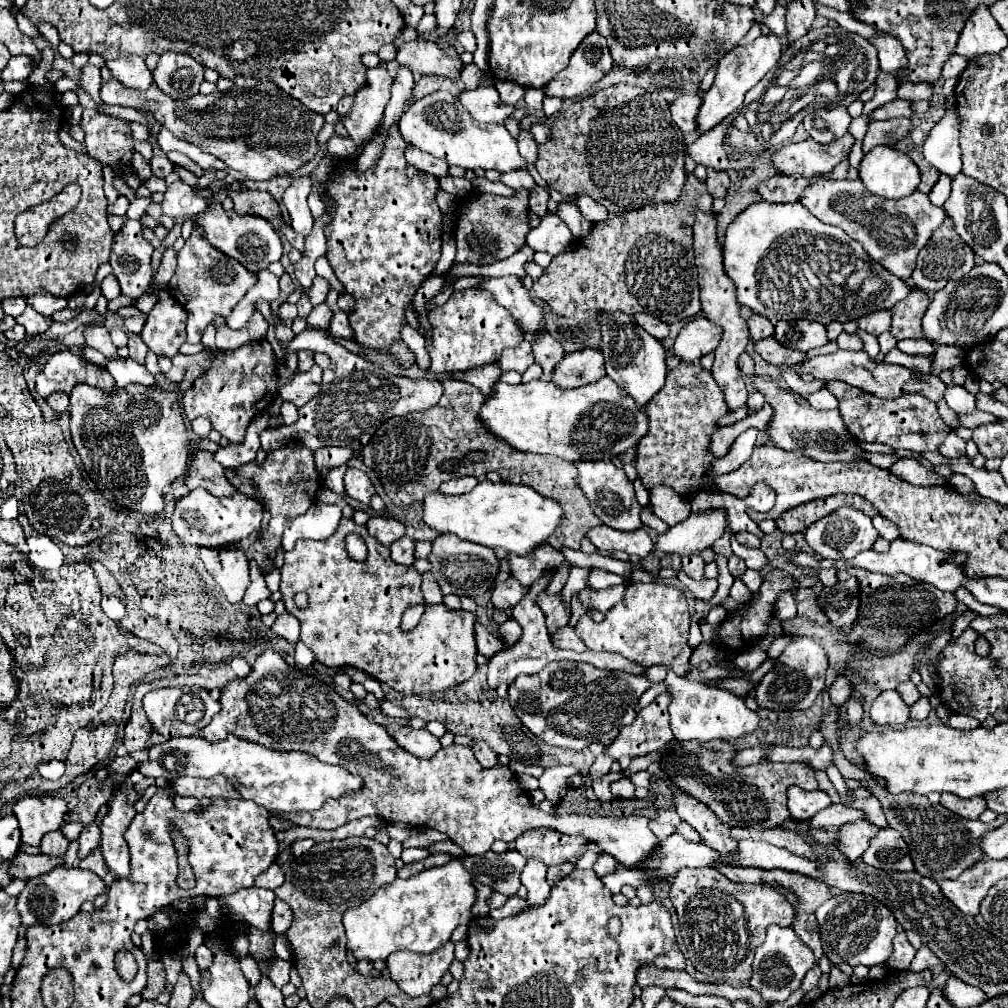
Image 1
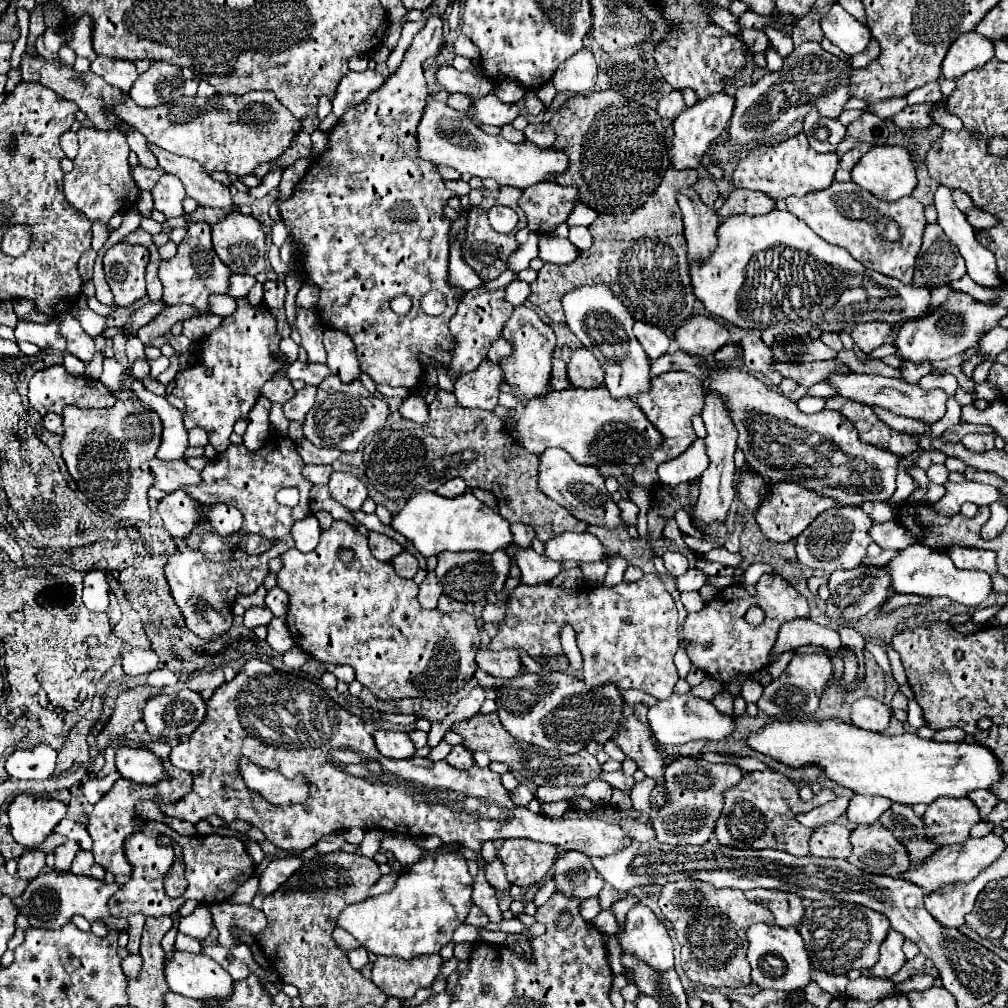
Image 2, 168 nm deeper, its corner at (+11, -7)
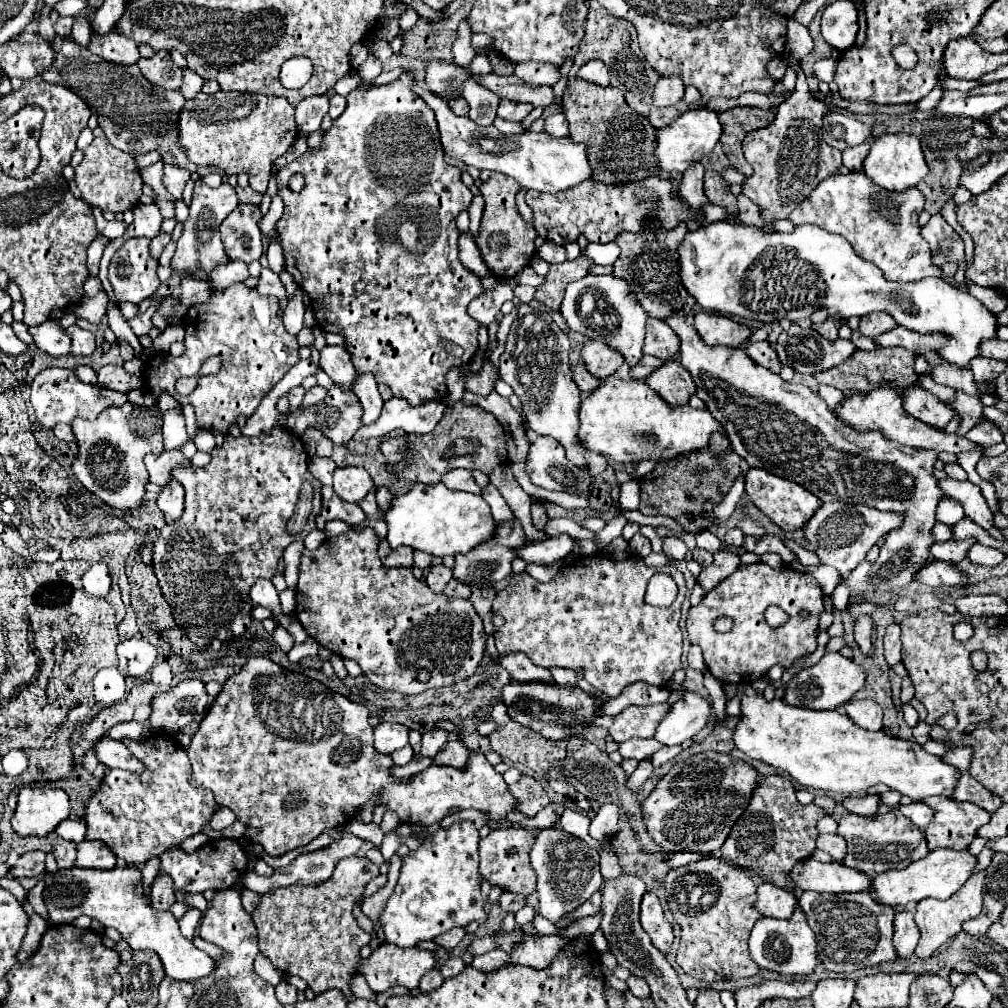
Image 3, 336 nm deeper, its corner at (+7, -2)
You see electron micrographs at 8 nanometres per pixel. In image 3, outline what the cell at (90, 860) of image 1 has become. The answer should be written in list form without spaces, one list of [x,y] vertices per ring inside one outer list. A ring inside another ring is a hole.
[[[84,840],[76,846],[76,866],[78,868],[102,868],[110,870],[116,866],[116,856],[110,854],[110,848],[98,840]]]

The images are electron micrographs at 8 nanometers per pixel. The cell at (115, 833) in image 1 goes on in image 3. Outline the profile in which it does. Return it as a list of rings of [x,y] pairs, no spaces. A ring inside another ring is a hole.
[[[152,732],[148,738],[132,740],[122,738],[122,744],[144,764],[144,770],[140,774],[126,772],[126,770],[110,770],[100,788],[94,792],[86,806],[86,838],[90,840],[102,840],[118,858],[126,860],[128,864],[144,864],[152,856],[164,854],[168,848],[178,846],[182,840],[186,840],[192,834],[198,834],[208,826],[212,814],[220,808],[214,802],[214,794],[202,788],[190,786],[188,778],[192,772],[190,760],[186,750],[172,738],[172,734],[158,734]]]

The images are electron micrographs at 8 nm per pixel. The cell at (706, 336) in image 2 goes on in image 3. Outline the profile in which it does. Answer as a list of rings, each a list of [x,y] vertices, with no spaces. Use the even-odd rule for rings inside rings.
[[[698,312],[694,316],[694,326],[708,346],[722,344],[730,348],[740,348],[752,336],[750,326],[744,326],[744,324],[734,322],[732,318],[716,316],[708,312]]]

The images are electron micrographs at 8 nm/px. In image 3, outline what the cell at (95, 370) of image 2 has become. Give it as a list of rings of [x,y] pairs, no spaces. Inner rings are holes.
[[[104,366],[104,368],[98,370],[98,384],[126,394],[130,390],[140,390],[142,388],[142,378],[136,380],[122,366]]]

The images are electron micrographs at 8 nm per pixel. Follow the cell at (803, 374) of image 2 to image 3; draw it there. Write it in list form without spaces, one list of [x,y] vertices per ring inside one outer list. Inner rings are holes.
[[[878,348],[874,352],[862,352],[856,350],[854,356],[850,356],[846,362],[840,366],[834,366],[832,370],[820,372],[814,378],[820,384],[830,384],[838,390],[860,390],[860,392],[870,392],[874,388],[880,388],[882,382],[890,382],[890,388],[894,386],[914,386],[918,382],[918,372],[914,370],[914,360],[916,354],[912,350],[902,350],[902,348]]]

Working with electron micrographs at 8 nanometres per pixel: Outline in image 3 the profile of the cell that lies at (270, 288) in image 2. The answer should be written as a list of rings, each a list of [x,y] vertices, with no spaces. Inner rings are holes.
[[[262,268],[262,274],[258,278],[258,286],[256,290],[262,296],[276,296],[276,298],[284,298],[286,296],[286,288],[280,282],[280,276],[274,274],[270,268]]]

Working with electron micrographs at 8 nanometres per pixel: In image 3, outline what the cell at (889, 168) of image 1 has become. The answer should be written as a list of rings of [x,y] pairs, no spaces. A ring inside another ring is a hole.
[[[882,134],[878,138],[874,138],[870,154],[864,160],[864,172],[882,188],[890,190],[890,192],[902,192],[906,188],[916,186],[926,174],[928,174],[928,164],[924,160],[922,154],[922,146],[918,142],[918,138],[910,136],[910,134]]]

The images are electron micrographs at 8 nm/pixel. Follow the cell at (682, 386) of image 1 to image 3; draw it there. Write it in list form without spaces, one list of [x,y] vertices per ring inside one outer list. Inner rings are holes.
[[[678,360],[664,362],[652,374],[648,374],[644,382],[672,406],[686,404],[688,398],[696,394],[696,386],[694,380],[690,378],[690,372],[682,370],[682,364]]]

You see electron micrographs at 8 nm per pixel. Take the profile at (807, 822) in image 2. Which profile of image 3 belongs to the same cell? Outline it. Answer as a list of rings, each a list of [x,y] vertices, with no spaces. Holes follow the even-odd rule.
[[[862,796],[862,798],[846,798],[844,802],[844,808],[848,812],[854,812],[858,816],[866,816],[866,818],[872,818],[878,814],[878,808],[880,808],[880,798],[878,796]]]

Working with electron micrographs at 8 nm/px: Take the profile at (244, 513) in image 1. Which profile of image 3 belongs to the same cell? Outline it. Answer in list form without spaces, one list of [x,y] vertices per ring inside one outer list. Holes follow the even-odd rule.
[[[170,480],[164,490],[158,496],[160,510],[166,514],[168,520],[178,520],[184,510],[184,490],[182,484],[176,480]]]

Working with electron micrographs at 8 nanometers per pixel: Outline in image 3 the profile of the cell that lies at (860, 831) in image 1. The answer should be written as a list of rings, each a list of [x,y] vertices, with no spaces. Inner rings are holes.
[[[820,834],[816,840],[816,848],[828,852],[838,862],[842,862],[846,856],[846,842],[838,834]]]

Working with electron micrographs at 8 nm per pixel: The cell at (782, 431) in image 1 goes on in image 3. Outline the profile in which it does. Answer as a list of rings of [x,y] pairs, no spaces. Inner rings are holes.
[[[674,312],[672,316],[666,316],[666,324],[678,334],[682,346],[680,346],[680,364],[690,372],[690,376],[696,382],[696,394],[702,398],[706,408],[714,414],[714,418],[724,426],[732,448],[736,448],[736,454],[742,456],[750,466],[754,468],[766,468],[768,472],[788,478],[806,490],[810,490],[814,496],[818,496],[822,502],[850,502],[850,504],[868,504],[878,510],[898,512],[904,516],[902,526],[894,528],[890,534],[886,534],[886,542],[880,548],[880,554],[874,564],[862,562],[856,570],[850,572],[848,578],[840,582],[840,586],[832,594],[834,608],[838,612],[846,610],[848,598],[854,594],[870,594],[870,592],[900,592],[904,586],[908,586],[914,580],[914,574],[926,566],[930,560],[930,548],[936,542],[932,528],[936,524],[936,506],[946,496],[938,480],[932,476],[934,462],[938,460],[938,452],[934,450],[918,450],[910,446],[902,446],[898,442],[882,438],[882,434],[866,432],[860,434],[852,430],[850,426],[842,424],[832,410],[826,406],[826,402],[812,392],[808,386],[784,382],[778,374],[758,366],[744,350],[740,348],[712,348],[702,342],[700,334],[694,330],[692,324],[686,322],[686,316],[680,312]]]

